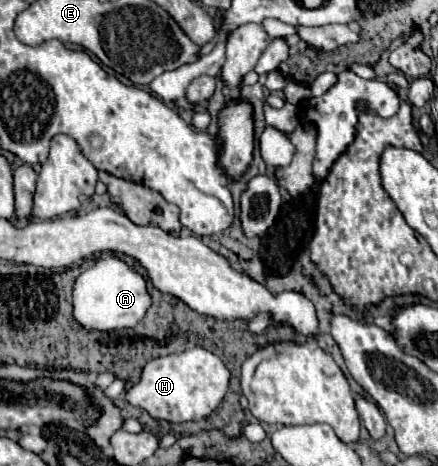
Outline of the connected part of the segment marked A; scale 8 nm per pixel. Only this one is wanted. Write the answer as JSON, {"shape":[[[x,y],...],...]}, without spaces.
{"shape":[[[104,252],[98,258],[98,262],[92,268],[88,268],[86,272],[82,272],[74,282],[74,318],[84,330],[92,332],[92,330],[132,328],[144,318],[148,308],[150,308],[150,296],[146,292],[144,278],[140,274],[136,274],[134,270],[130,270],[130,266],[126,266],[122,260],[114,258],[112,252]]]}

